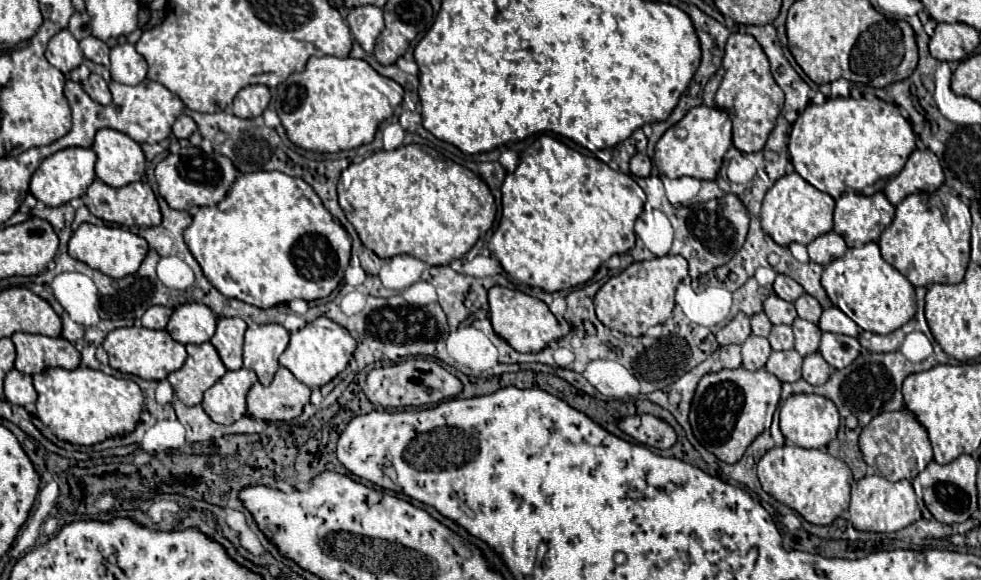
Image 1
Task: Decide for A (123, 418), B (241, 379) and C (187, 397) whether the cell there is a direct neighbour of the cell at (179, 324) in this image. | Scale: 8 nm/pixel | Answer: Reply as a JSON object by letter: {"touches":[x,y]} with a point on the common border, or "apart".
{"A":"apart","B":"apart","C":{"touches":[198,343]}}

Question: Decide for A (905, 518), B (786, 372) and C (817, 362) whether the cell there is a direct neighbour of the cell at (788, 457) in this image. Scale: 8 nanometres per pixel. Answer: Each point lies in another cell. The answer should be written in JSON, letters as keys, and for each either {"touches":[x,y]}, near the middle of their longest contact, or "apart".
{"A":{"touches":[849,496]},"B":"apart","C":"apart"}

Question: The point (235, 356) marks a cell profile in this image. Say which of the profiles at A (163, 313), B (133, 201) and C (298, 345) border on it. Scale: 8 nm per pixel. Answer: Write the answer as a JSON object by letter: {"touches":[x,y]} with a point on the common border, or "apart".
{"A":"apart","B":"apart","C":"apart"}

